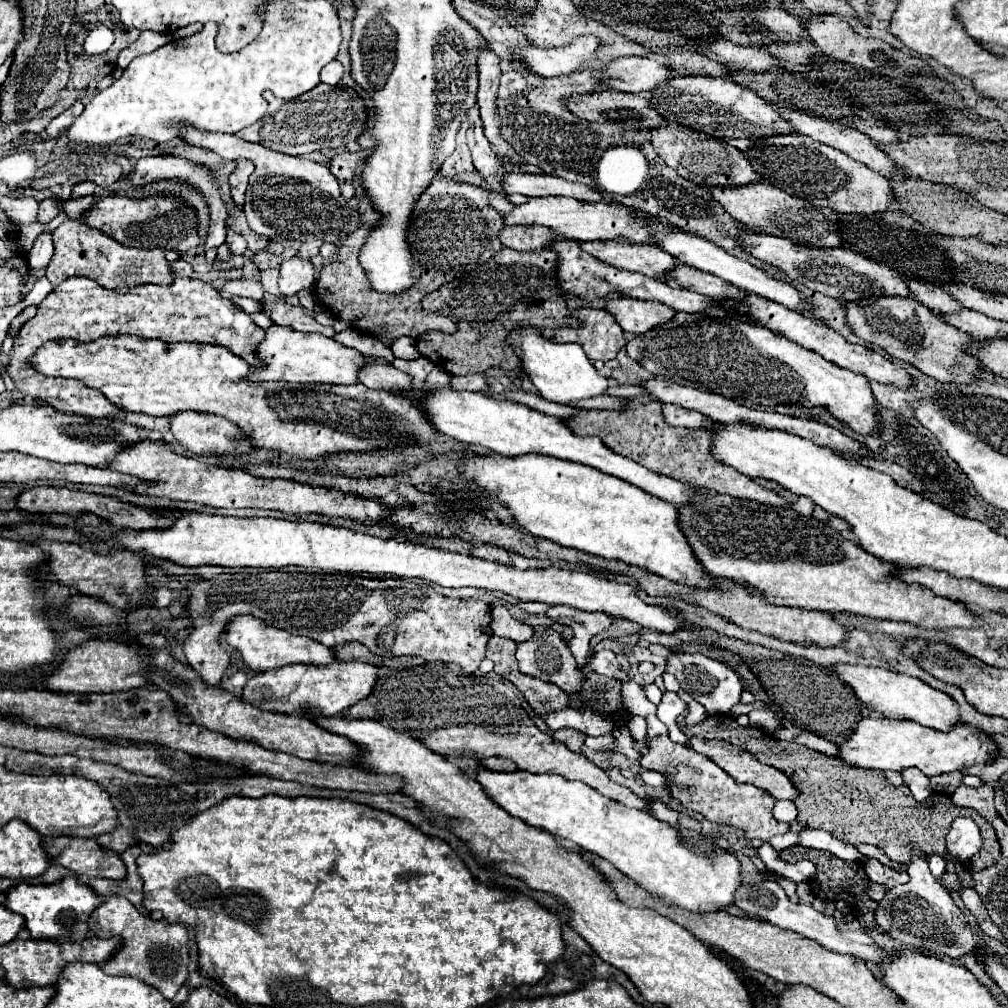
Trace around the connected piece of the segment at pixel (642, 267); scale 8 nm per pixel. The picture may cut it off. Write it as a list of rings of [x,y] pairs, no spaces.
[[[623,237],[609,241],[579,243],[579,247],[607,265],[625,271],[635,271],[653,279],[665,279],[665,275],[677,265],[677,259],[673,259],[657,245],[625,243]]]

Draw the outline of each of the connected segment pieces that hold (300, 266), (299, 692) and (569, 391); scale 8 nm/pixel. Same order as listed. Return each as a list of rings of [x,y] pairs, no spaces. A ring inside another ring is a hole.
[[[291,257],[281,263],[281,277],[279,277],[279,289],[281,293],[295,295],[301,289],[313,287],[315,283],[315,269],[309,259],[301,257]]]
[[[333,661],[329,665],[289,665],[255,675],[245,685],[243,697],[251,705],[275,713],[343,713],[365,699],[377,683],[379,667],[363,661]]]
[[[535,327],[511,331],[509,337],[505,339],[505,343],[511,345],[513,351],[519,355],[525,375],[531,379],[531,383],[535,385],[539,395],[547,401],[567,405],[567,403],[575,403],[579,399],[601,395],[609,387],[609,379],[605,379],[597,373],[597,369],[593,367],[593,363],[587,359],[585,351],[579,345],[555,343],[553,339],[543,337]]]

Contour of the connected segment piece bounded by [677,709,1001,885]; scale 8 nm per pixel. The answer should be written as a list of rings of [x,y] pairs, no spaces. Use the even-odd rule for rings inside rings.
[[[687,709],[677,717],[677,725],[687,737],[697,735],[697,737],[705,737],[705,739],[727,741],[727,743],[751,753],[761,763],[771,765],[771,767],[783,771],[785,775],[789,775],[791,783],[799,791],[799,795],[795,799],[795,805],[799,809],[797,819],[809,829],[823,829],[823,831],[835,835],[837,839],[841,839],[843,843],[849,843],[855,847],[861,843],[875,845],[875,847],[883,849],[889,859],[899,861],[899,863],[909,863],[909,859],[911,859],[909,845],[913,843],[913,845],[921,847],[925,859],[931,853],[939,853],[947,863],[947,871],[959,875],[965,885],[973,885],[973,879],[969,879],[971,877],[969,871],[981,871],[981,869],[997,863],[997,859],[1001,855],[993,827],[989,827],[989,823],[985,823],[985,819],[981,819],[981,815],[977,815],[977,811],[951,807],[949,795],[935,793],[929,799],[925,799],[925,803],[919,803],[913,799],[913,795],[909,795],[909,789],[905,789],[903,785],[899,789],[889,785],[881,771],[869,771],[869,769],[847,765],[841,759],[821,755],[803,745],[779,741],[779,739],[763,733],[761,729],[753,729],[753,727],[743,729],[733,717],[727,717],[727,715],[709,715],[697,725],[685,725],[685,717],[687,717]],[[955,815],[971,817],[977,823],[977,827],[981,829],[983,845],[981,845],[981,851],[971,859],[969,867],[961,865],[957,859],[949,857],[949,853],[945,851],[945,836]]]

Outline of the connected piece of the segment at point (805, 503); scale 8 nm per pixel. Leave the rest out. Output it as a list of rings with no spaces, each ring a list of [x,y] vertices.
[[[799,496],[798,499],[792,504],[792,509],[801,515],[809,516],[812,514],[815,505],[805,496]]]

